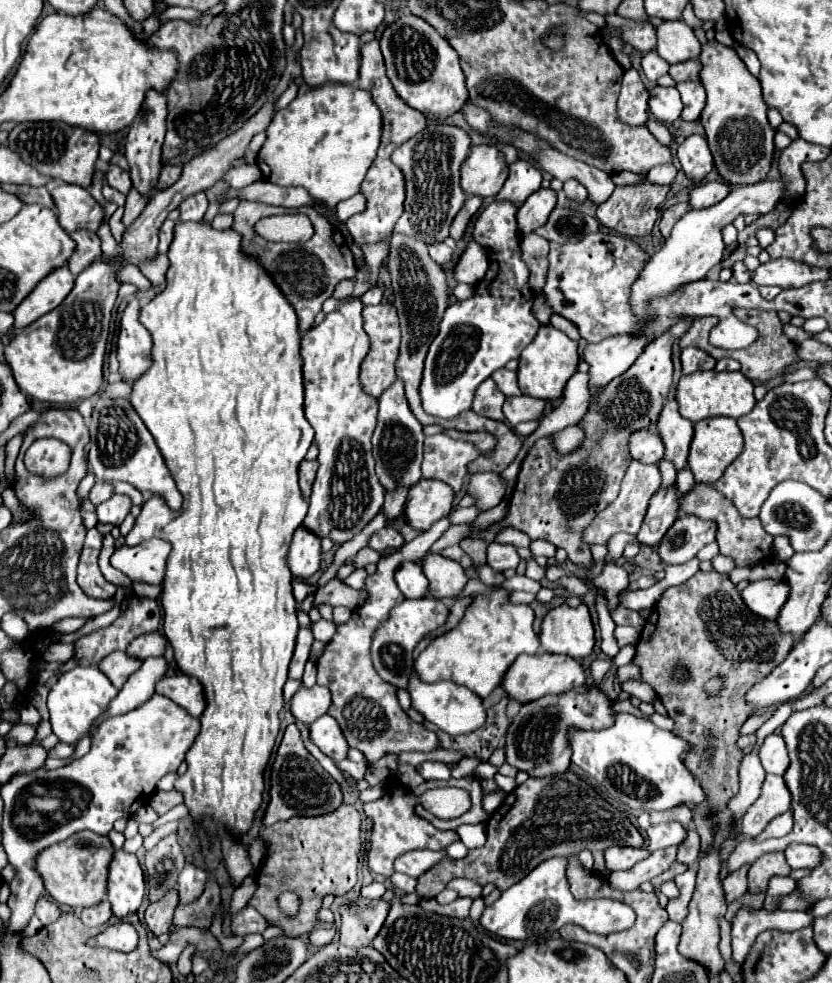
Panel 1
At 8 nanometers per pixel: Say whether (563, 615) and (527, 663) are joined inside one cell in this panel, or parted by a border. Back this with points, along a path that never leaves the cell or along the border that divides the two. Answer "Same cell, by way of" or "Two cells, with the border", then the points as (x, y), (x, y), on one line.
Two cells, with the border (540, 650), (552, 654), (571, 656), (576, 660), (584, 662)

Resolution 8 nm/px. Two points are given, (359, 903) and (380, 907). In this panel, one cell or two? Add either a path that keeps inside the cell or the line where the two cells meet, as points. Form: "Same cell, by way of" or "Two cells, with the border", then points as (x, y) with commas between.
Same cell, by way of (368, 914)

